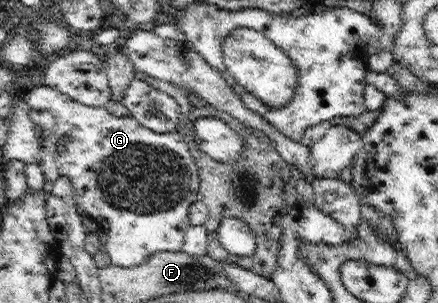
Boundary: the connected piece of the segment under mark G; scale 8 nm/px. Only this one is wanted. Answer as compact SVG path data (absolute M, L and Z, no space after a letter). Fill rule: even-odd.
M137 71L135 73L135 78L141 78L145 80L145 82L149 82L149 85L157 88L158 90L171 95L171 97L175 98L177 104L180 106L182 115L177 127L176 131L172 133L159 134L153 132L151 129L145 128L143 125L140 125L132 116L127 117L116 117L115 115L111 115L109 111L105 107L90 107L80 103L79 101L71 100L67 95L60 93L59 90L48 86L45 83L41 83L40 86L35 85L34 88L28 91L23 91L22 95L25 97L27 103L29 103L29 116L31 120L37 126L37 129L40 129L39 139L41 146L41 154L42 154L42 164L41 168L43 169L45 179L47 181L53 181L58 175L66 175L71 179L71 183L73 184L75 195L74 198L78 205L80 205L87 213L87 215L92 219L95 223L99 225L99 228L107 233L107 244L104 250L111 257L112 263L118 265L123 268L131 268L135 267L135 265L141 265L149 255L153 255L153 253L157 253L157 251L179 251L182 249L184 245L184 236L186 235L186 231L190 226L189 219L189 210L191 204L199 199L199 186L200 179L198 176L198 168L193 160L193 157L188 150L187 142L185 141L185 133L183 133L183 127L189 123L194 117L189 117L191 113L195 113L196 111L193 108L193 105L189 103L188 97L186 97L185 92L179 88L179 86L171 83L170 81L163 81L155 79L150 75L146 75L141 71ZM61 139L64 139L67 142L65 145L65 149L58 149L56 147L57 142Z

